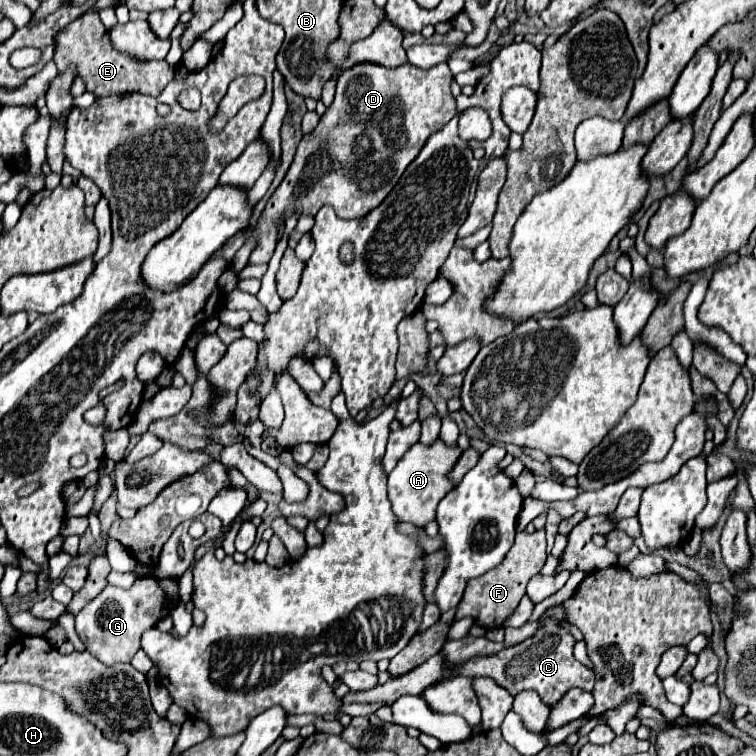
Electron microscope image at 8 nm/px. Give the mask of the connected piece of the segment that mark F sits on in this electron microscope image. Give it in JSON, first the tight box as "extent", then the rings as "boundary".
{"extent":[455,531,545,629],"boundary":[[[519,531],[517,533],[517,543],[511,547],[509,555],[503,559],[503,563],[499,567],[495,567],[493,571],[487,571],[485,575],[477,577],[477,579],[469,579],[463,599],[457,605],[457,613],[455,619],[463,619],[463,617],[473,617],[477,625],[485,627],[485,629],[499,629],[503,627],[503,623],[509,619],[509,615],[517,609],[521,597],[525,595],[525,587],[529,583],[529,579],[541,571],[541,567],[545,565],[545,531]]]}

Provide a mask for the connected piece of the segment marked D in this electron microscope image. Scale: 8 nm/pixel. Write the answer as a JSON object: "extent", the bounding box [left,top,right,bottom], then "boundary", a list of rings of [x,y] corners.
{"extent":[245,63,457,263],"boundary":[[[357,63],[345,69],[333,103],[321,115],[319,125],[303,135],[291,169],[271,195],[257,225],[245,229],[247,239],[257,241],[249,263],[271,259],[279,223],[293,213],[315,217],[323,205],[331,205],[341,219],[363,219],[379,207],[407,165],[417,157],[425,139],[457,113],[449,89],[451,77],[447,63],[431,69],[421,69],[413,63],[399,67]]]}

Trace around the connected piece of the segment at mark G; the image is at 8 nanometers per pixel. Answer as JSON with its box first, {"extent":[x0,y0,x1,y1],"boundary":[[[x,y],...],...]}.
{"extent":[75,577,179,663],"boundary":[[[139,577],[131,589],[115,589],[107,585],[85,609],[75,617],[75,627],[85,643],[87,651],[95,655],[101,663],[129,663],[133,655],[141,649],[139,639],[145,629],[157,625],[159,619],[167,617],[179,603],[179,581],[177,579],[157,579],[157,577]]]}

